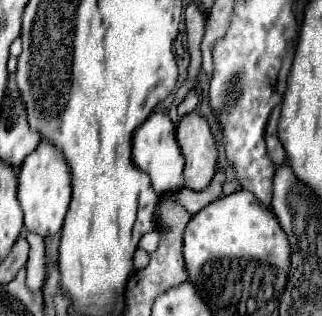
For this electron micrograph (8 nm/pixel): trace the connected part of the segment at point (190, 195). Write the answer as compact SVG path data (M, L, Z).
M217 171L207 189L203 189L203 191L191 191L191 189L183 187L183 189L179 189L177 193L171 193L171 197L173 197L177 203L181 203L191 215L195 215L195 213L197 213L199 209L203 209L207 203L211 203L213 199L219 199L219 197L221 197L221 185L223 185L223 181L225 181L225 175L223 175L221 171Z

